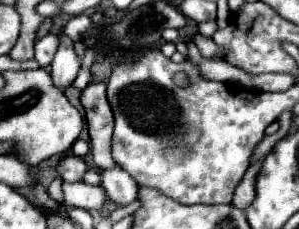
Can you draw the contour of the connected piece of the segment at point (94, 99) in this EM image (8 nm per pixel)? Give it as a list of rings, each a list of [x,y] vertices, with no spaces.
[[[103,82],[99,84],[89,84],[81,92],[81,104],[85,108],[85,118],[89,126],[89,136],[91,136],[91,154],[95,164],[101,170],[107,170],[109,166],[117,166],[113,162],[111,154],[111,140],[113,140],[113,112],[107,102],[105,94],[107,86]]]

